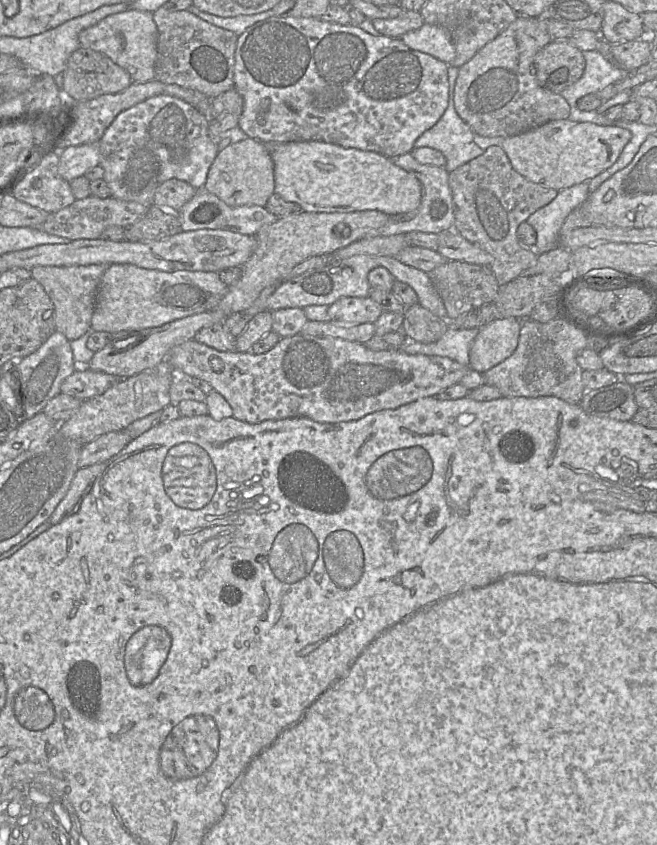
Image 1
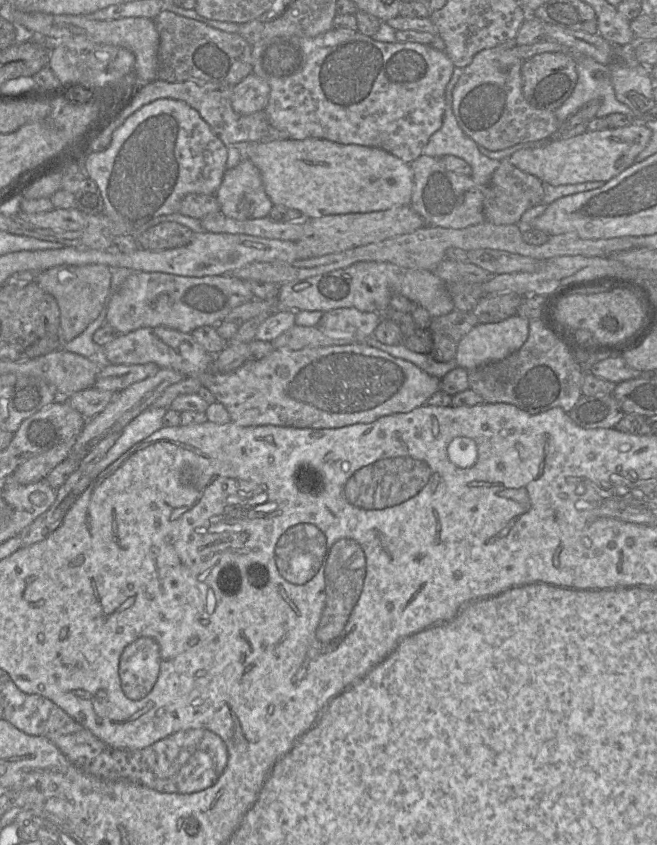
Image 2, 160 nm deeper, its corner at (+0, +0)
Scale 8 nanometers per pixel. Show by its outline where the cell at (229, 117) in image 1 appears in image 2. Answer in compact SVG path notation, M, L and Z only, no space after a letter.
M251 73L232 88L231 103L234 111L249 115L264 110L269 99L270 86L261 77Z

